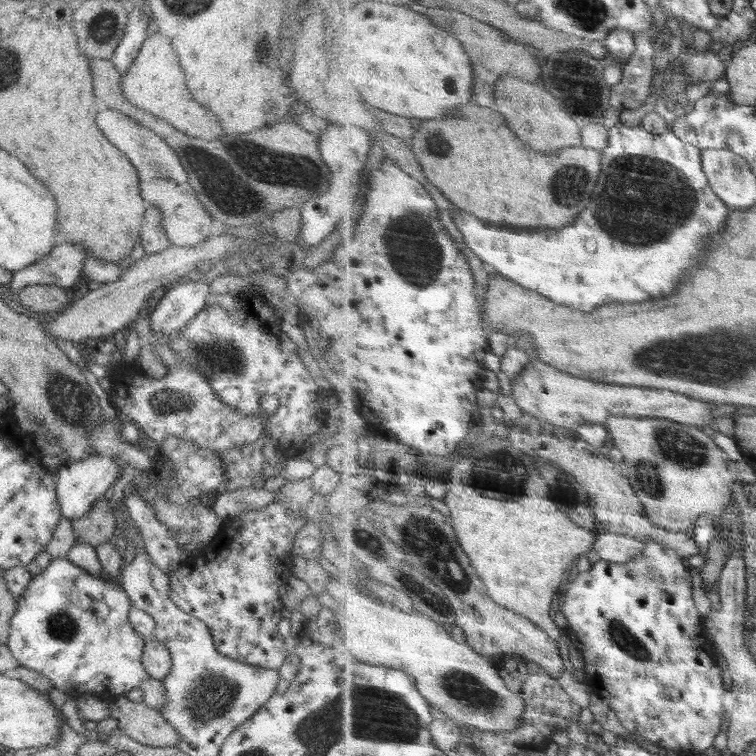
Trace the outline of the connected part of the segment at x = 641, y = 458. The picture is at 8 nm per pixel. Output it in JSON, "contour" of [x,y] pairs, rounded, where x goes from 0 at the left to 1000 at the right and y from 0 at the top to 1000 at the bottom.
{"contour":[[[810,550],[802,562],[808,567],[808,587],[825,601],[824,614],[831,632],[852,664],[856,683],[866,693],[890,704],[911,705],[923,698],[926,683],[940,680],[944,681],[944,696],[950,700],[952,685],[971,667],[971,638],[978,635],[978,622],[971,618],[972,610],[963,603],[963,598],[947,587],[944,578],[923,565],[878,552]]]}

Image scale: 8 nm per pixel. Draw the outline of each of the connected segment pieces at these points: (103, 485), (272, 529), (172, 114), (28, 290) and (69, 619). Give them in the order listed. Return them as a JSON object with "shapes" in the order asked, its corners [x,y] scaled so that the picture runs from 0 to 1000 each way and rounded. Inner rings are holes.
{"shapes":[[[[126,601],[111,608],[90,608],[82,614],[77,624],[74,638],[75,663],[79,668],[81,680],[95,688],[95,685],[111,684],[114,677],[132,661],[138,659],[140,648],[152,640],[160,627],[160,619],[143,603]]],[[[360,663],[349,672],[307,683],[296,693],[296,704],[286,710],[280,725],[272,724],[265,735],[250,737],[237,754],[225,757],[222,790],[250,813],[265,819],[275,829],[286,861],[317,877],[354,885],[370,885],[381,865],[376,844],[368,837],[368,823],[378,813],[368,782],[385,761],[386,717],[397,698],[415,683],[390,685],[370,664]]],[[[205,38],[200,42],[204,45],[190,56],[169,97],[159,101],[159,115],[168,132],[181,143],[217,157],[233,172],[249,180],[280,185],[296,179],[299,172],[291,164],[291,159],[286,159],[286,152],[266,140],[251,124],[235,74],[228,69],[228,61],[222,58],[222,53],[212,48]]],[[[74,377],[32,378],[21,390],[21,397],[50,418],[81,413],[91,403],[87,386]]],[[[89,738],[69,739],[66,747],[61,750],[61,754],[53,758],[54,759],[45,761],[40,772],[37,772],[34,782],[30,784],[30,788],[22,794],[21,810],[16,813],[13,820],[12,848],[8,853],[15,861],[24,881],[46,886],[54,894],[57,893],[63,897],[63,899],[69,899],[69,905],[71,905],[73,910],[77,910],[77,913],[85,913],[91,925],[99,925],[103,921],[108,921],[108,918],[138,918],[138,915],[146,915],[147,918],[151,918],[151,921],[159,921],[167,918],[167,915],[172,915],[176,910],[187,910],[190,914],[189,929],[198,934],[198,937],[212,940],[212,937],[222,929],[222,922],[220,922],[220,914],[217,914],[214,901],[201,897],[189,884],[187,872],[194,844],[185,840],[185,837],[175,829],[175,824],[169,821],[175,799],[168,786],[160,780],[156,772],[143,774],[142,771],[132,769],[130,763],[124,763],[115,754],[99,749],[95,743],[91,743]]]]}

